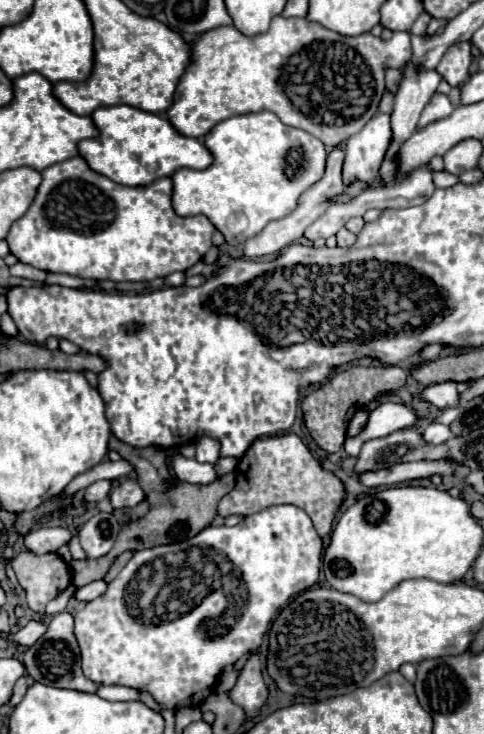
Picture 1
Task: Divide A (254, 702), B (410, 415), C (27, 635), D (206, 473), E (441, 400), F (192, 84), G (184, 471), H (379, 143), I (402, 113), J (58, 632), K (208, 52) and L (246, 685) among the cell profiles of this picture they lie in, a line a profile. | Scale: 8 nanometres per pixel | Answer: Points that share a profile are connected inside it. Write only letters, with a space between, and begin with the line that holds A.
A L
B
C
D G
E
F K
H
I
J

